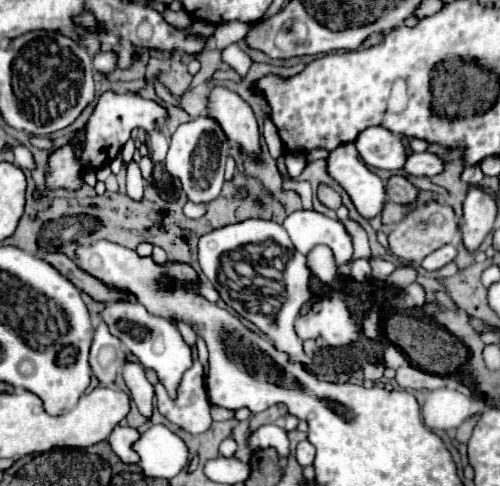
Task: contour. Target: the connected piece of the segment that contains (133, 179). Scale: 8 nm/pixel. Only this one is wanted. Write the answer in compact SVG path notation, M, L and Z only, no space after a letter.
M132 161L128 165L126 173L128 173L128 183L126 183L128 185L128 197L134 199L134 201L142 201L142 197L144 197L144 183L140 181L140 169L138 169L138 165Z

